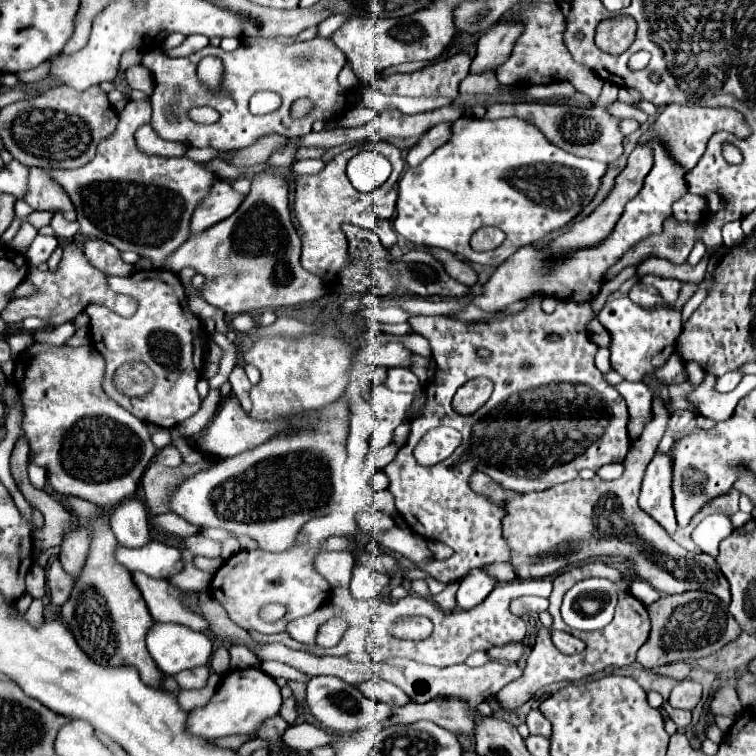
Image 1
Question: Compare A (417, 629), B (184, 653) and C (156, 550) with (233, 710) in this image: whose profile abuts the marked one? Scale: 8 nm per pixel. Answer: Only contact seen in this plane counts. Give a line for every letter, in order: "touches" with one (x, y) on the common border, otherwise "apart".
A: apart
B: apart
C: apart

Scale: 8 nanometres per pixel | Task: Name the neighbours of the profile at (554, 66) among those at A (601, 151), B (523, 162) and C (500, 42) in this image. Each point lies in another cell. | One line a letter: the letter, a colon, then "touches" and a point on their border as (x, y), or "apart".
A: touches (600, 96)
B: apart
C: touches (512, 45)

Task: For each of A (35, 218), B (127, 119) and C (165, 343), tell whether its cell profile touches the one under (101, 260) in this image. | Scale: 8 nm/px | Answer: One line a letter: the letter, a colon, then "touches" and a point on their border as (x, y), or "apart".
A: apart
B: touches (104, 240)
C: touches (123, 275)

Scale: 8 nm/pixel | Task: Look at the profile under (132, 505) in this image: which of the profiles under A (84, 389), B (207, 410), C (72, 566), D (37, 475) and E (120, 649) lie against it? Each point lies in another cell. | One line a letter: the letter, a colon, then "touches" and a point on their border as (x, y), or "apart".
A: touches (121, 502)
B: apart
C: apart
D: apart
E: touches (111, 528)

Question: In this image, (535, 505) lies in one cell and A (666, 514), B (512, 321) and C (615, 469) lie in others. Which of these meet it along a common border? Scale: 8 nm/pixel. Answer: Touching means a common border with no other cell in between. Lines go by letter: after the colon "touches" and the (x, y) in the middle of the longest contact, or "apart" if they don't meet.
A: touches (644, 510)
B: touches (502, 505)
C: touches (612, 479)

